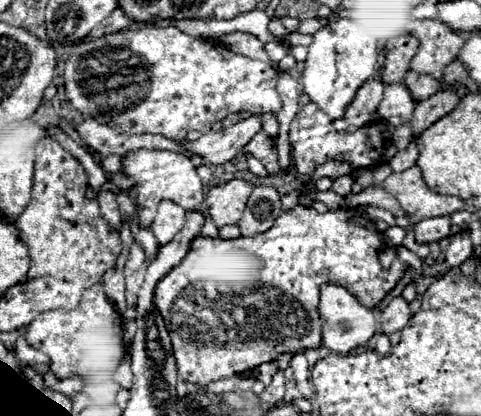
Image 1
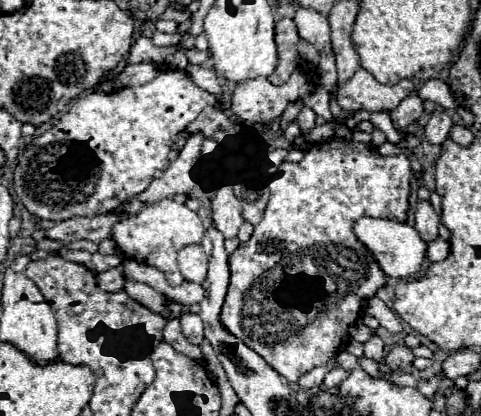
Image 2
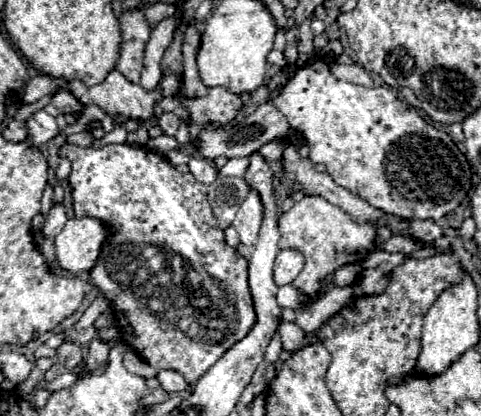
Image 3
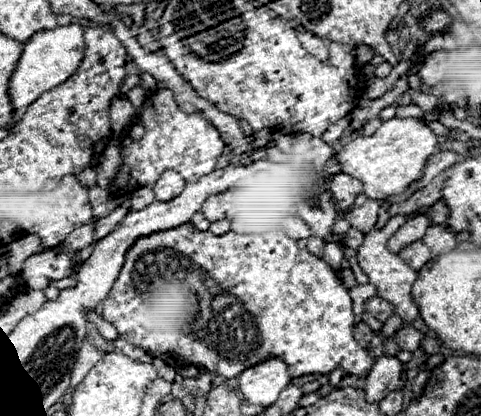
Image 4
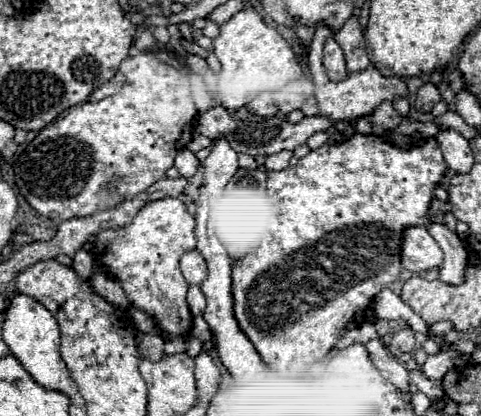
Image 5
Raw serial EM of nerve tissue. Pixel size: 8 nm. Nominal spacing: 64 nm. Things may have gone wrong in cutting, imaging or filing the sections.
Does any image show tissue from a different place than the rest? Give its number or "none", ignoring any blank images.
none

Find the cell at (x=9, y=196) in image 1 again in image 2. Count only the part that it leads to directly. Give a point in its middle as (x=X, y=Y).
(x=28, y=322)

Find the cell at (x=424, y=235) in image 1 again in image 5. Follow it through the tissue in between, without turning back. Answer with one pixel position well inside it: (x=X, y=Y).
(x=428, y=96)

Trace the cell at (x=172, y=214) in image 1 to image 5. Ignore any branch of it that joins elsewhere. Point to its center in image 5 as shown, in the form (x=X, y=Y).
(x=194, y=266)

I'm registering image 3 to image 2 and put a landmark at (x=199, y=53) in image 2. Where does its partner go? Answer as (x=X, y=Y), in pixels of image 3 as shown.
(x=283, y=56)

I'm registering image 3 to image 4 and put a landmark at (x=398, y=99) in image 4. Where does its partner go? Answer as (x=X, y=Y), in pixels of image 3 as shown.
(x=287, y=24)

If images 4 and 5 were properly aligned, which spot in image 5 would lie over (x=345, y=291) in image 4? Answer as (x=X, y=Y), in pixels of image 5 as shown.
(x=355, y=142)

